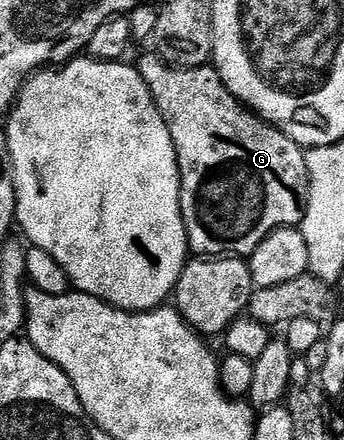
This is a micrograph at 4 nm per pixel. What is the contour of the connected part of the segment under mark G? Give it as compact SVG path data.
M145 53L141 57L139 72L147 83L157 109L165 117L167 127L173 136L177 148L177 162L181 168L181 211L185 214L185 232L189 235L189 247L197 255L251 255L267 239L274 229L300 226L305 220L305 207L309 199L309 168L305 162L306 150L287 134L281 132L276 125L270 125L258 114L250 111L233 96L221 74L213 67L178 67L176 64L164 65L153 53Z

